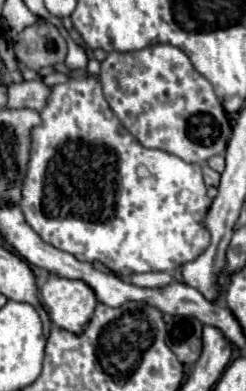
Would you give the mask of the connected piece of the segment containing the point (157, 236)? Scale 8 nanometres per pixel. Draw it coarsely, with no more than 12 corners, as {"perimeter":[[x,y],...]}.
{"perimeter":[[98,76],[32,130],[20,208],[48,244],[172,272],[210,234],[202,168],[136,148]]}

